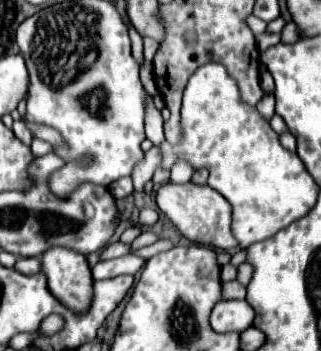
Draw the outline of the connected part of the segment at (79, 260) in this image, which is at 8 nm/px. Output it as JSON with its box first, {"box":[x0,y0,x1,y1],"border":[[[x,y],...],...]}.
{"box":[40,246,92,312],"border":[[[54,246],[40,256],[40,262],[50,292],[68,308],[84,312],[92,300],[92,274],[86,256],[66,246]]]}

